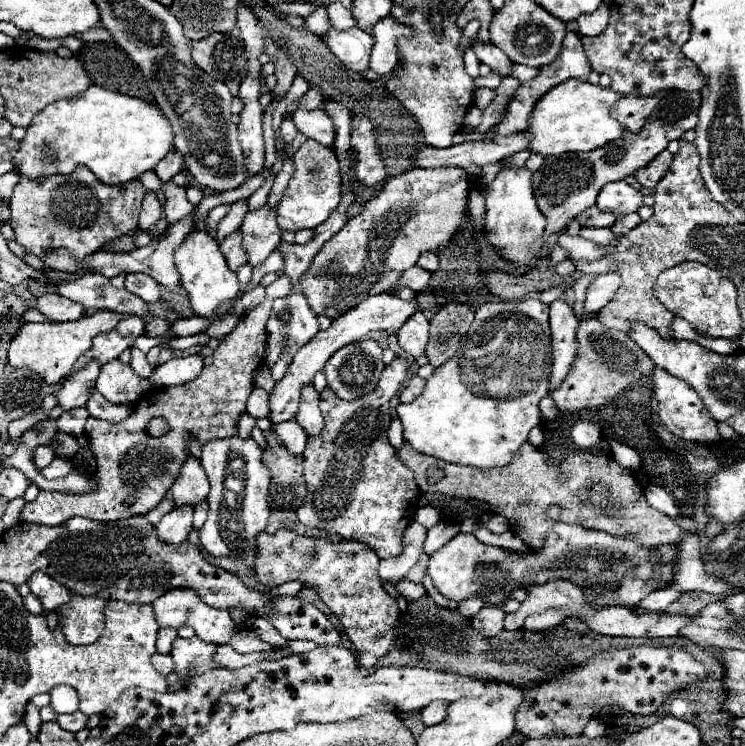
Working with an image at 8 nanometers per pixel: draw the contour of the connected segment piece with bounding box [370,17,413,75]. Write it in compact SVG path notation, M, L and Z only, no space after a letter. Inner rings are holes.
M391 17L379 21L373 28L374 45L370 55L370 68L377 75L387 75L397 65L397 37L411 37L413 29L397 25Z

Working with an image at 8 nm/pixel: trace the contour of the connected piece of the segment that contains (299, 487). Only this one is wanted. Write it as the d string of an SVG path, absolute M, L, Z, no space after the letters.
M267 431L267 451L261 457L273 481L269 485L269 509L297 511L301 505L301 491L305 491L301 457L293 457L275 431Z

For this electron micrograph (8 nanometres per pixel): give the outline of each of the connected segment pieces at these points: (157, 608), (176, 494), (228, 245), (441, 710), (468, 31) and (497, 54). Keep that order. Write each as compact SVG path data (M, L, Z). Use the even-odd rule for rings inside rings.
M173 589L173 593L165 593L165 597L159 597L157 601L153 601L153 611L155 611L155 619L159 627L179 629L183 625L189 625L195 629L199 639L207 643L215 643L215 645L229 643L235 631L235 621L229 617L229 611L205 605L199 597L193 597L193 593L185 593L185 589Z
M189 457L181 467L181 473L171 489L175 507L195 507L209 495L209 481L205 481L205 471L195 457Z
M241 229L233 231L231 235L227 235L227 237L221 241L221 253L223 253L225 259L227 259L229 269L233 269L233 271L237 271L241 265L247 263L247 253L245 253L241 241L243 241Z
M433 701L421 711L421 719L425 725L437 725L447 719L447 705L443 701Z
M473 19L473 21L463 29L463 39L461 39L461 47L463 47L463 51L469 47L471 39L477 35L477 31L479 31L479 21Z
M477 41L473 45L473 51L477 53L477 59L485 65L489 65L495 73L499 73L501 77L509 77L511 69L513 69L513 61L495 45L483 45L481 41Z

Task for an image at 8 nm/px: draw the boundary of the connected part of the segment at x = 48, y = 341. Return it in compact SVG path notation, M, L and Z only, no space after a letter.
M99 309L79 321L69 323L25 323L9 345L9 365L11 367L29 367L39 373L47 383L59 383L61 377L67 377L73 371L75 361L91 349L91 341L97 333L109 331L119 323L115 311Z

